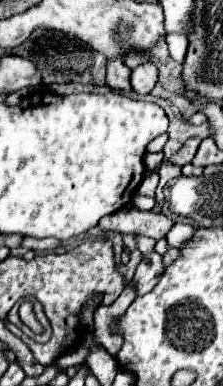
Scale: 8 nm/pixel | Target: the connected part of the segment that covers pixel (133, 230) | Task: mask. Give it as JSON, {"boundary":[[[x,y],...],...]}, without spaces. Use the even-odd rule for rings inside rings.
{"boundary":[[[122,208],[98,222],[104,232],[120,232],[120,234],[136,234],[148,238],[164,238],[172,220],[160,212],[140,212],[134,208]]]}

